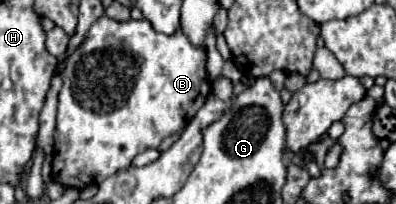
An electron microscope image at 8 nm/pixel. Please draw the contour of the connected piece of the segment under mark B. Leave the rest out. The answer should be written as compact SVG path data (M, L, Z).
M101 16L85 34L83 42L79 44L79 48L69 56L65 72L63 72L63 88L59 92L59 106L57 106L57 128L55 128L55 154L53 154L53 180L59 182L65 188L85 188L89 184L101 184L107 176L129 168L133 158L147 150L147 148L159 148L159 144L169 138L171 134L179 132L183 126L187 126L191 122L191 118L197 114L197 110L203 106L205 98L209 96L209 78L207 78L207 70L205 70L205 60L207 60L207 52L193 48L187 40L187 36L179 30L173 36L167 34L159 34L153 30L153 26L147 20L129 20L129 22L117 22L109 16Z

